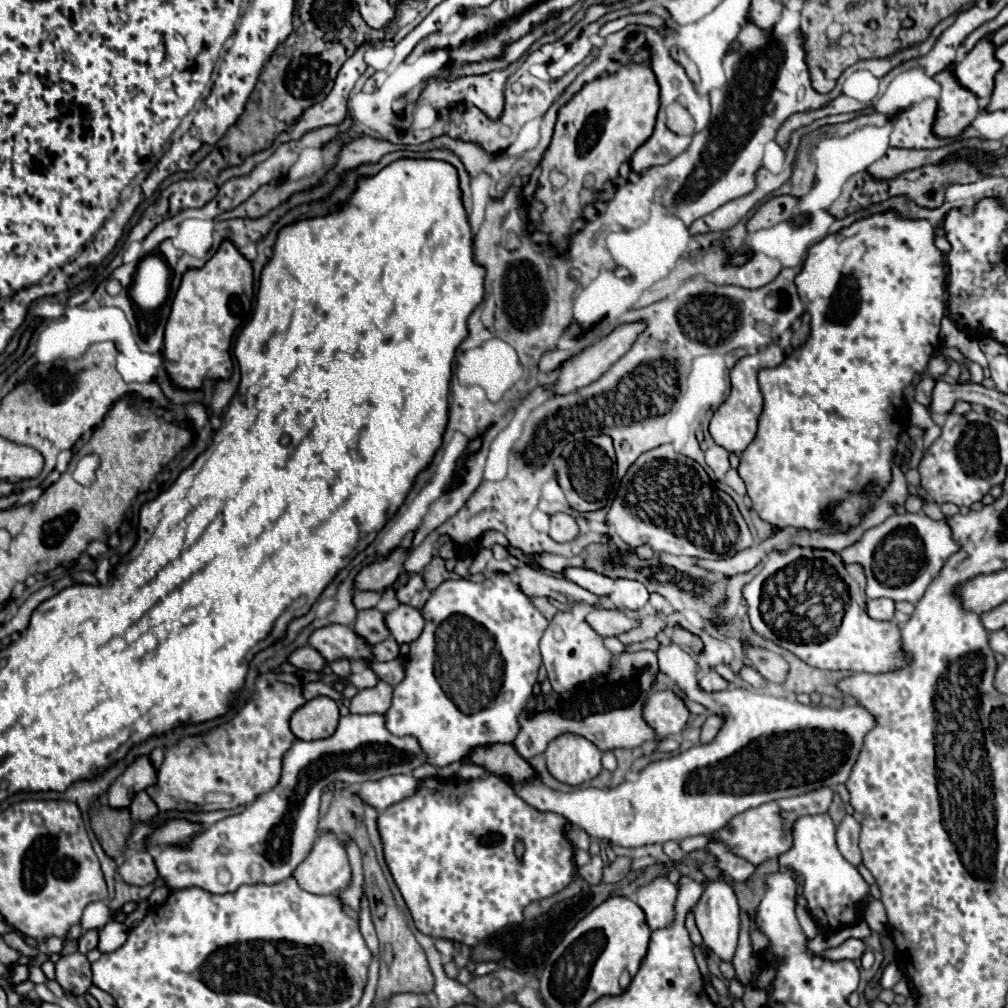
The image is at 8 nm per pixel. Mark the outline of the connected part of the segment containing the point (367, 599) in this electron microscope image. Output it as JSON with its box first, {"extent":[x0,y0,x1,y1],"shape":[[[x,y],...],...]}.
{"extent":[354,591,384,609],"shape":[[[360,591],[354,595],[354,605],[356,609],[370,609],[370,607],[376,607],[376,603],[380,601],[384,591]]]}

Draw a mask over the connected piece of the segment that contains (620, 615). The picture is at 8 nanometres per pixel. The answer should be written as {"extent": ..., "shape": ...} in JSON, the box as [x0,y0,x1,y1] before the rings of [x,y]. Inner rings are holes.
{"extent":[586,607,638,637],"shape":[[[594,607],[586,615],[586,623],[600,635],[600,637],[618,637],[620,633],[632,629],[638,625],[634,617],[630,617],[626,611],[620,609],[602,609]]]}

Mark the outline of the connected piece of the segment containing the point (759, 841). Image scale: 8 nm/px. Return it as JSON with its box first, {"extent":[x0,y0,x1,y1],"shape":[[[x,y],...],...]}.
{"extent":[680,787,834,865],"shape":[[[822,787],[820,791],[810,791],[808,795],[800,795],[800,797],[788,797],[788,799],[776,799],[772,803],[764,803],[756,809],[748,809],[740,815],[736,815],[724,829],[712,833],[712,835],[698,835],[698,837],[690,837],[690,839],[684,839],[680,841],[680,849],[684,853],[690,853],[690,851],[696,851],[696,849],[702,849],[706,847],[706,843],[716,837],[724,843],[730,845],[730,849],[748,859],[750,863],[754,865],[760,865],[768,859],[776,859],[778,855],[786,853],[792,845],[792,835],[790,835],[790,827],[792,827],[792,821],[796,817],[802,817],[802,815],[816,815],[816,813],[826,813],[830,803],[832,803],[832,797],[834,797],[834,791],[830,787]]]}

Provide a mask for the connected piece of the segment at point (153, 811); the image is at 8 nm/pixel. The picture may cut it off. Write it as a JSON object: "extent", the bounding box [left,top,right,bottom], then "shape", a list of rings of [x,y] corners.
{"extent":[130,791,158,823],"shape":[[[140,791],[134,795],[132,805],[130,805],[130,813],[132,819],[138,823],[150,823],[152,819],[156,819],[158,815],[158,807],[154,805],[154,801],[146,795],[146,791]]]}

